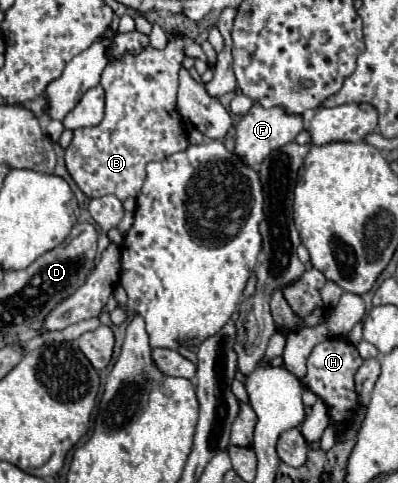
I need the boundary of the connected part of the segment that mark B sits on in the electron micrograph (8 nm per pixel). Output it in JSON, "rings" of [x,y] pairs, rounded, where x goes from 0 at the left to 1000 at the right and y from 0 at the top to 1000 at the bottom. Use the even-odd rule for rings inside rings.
{"rings":[[[435,75],[415,104],[364,99],[349,116],[314,112],[314,120],[269,133],[254,157],[254,178],[264,186],[264,244],[239,265],[204,265],[183,273],[183,290],[163,311],[163,340],[178,369],[224,410],[249,410],[264,402],[304,406],[304,414],[324,406],[344,406],[364,377],[364,344],[379,331],[415,331],[420,323],[455,315],[475,302],[470,273],[455,265],[455,240],[440,228],[445,203],[445,153],[455,141],[460,112],[460,79]]]}

